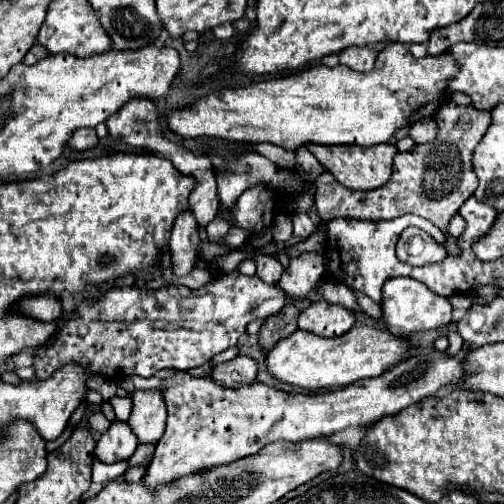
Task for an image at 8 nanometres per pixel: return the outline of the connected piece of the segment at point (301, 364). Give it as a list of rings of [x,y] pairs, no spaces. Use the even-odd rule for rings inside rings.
[[[355,325],[337,339],[315,337],[307,331],[295,331],[291,333],[291,337],[281,339],[267,353],[265,367],[269,375],[291,387],[301,387],[307,391],[341,389],[343,385],[351,385],[353,381],[377,377],[379,373],[383,373],[383,369],[387,371],[391,365],[405,359],[407,351],[409,343],[405,339],[367,325]]]

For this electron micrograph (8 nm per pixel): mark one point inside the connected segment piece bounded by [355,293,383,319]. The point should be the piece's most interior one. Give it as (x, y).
(370, 307)

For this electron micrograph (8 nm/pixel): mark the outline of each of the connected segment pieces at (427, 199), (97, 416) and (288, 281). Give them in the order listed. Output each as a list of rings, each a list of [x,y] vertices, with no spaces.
[[[447,99],[435,113],[435,121],[439,123],[437,139],[425,145],[415,145],[407,153],[395,155],[393,175],[391,179],[371,191],[351,191],[335,181],[331,173],[321,173],[315,181],[315,207],[323,221],[349,217],[349,219],[365,219],[365,221],[387,221],[407,213],[419,215],[431,221],[437,229],[447,233],[451,217],[459,211],[459,207],[475,193],[477,175],[473,173],[473,149],[483,139],[485,131],[491,125],[491,111],[479,111],[471,105],[461,107],[455,101]]]
[[[93,411],[87,417],[87,421],[89,421],[89,427],[95,429],[95,431],[99,431],[99,433],[105,433],[109,429],[109,419],[101,411]]]
[[[319,253],[291,255],[289,265],[277,285],[281,285],[281,289],[287,291],[289,297],[305,299],[321,279],[323,269],[325,269],[325,257]]]

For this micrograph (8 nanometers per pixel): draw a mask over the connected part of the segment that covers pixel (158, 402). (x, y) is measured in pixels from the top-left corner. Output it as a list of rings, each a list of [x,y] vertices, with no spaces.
[[[133,391],[133,411],[129,417],[129,425],[133,433],[139,437],[139,443],[157,443],[165,431],[165,399],[161,397],[159,391]]]

